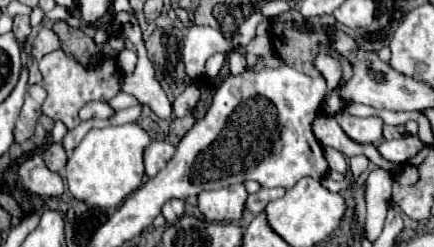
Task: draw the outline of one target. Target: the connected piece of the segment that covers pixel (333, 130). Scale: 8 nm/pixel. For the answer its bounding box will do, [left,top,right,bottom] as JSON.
[312,112,400,174]

